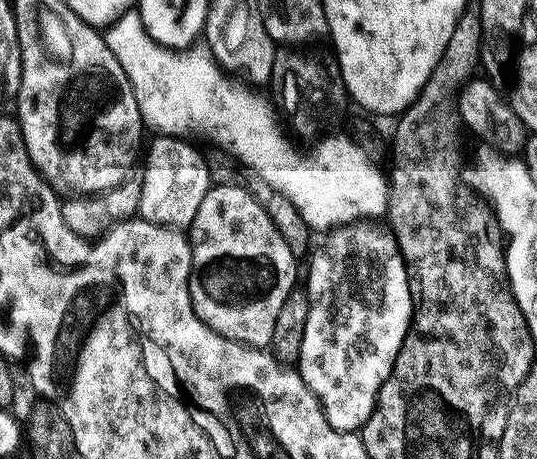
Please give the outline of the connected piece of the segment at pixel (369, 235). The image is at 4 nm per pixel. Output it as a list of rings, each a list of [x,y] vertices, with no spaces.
[[[360,223],[357,225],[350,225],[347,227],[339,227],[333,232],[329,234],[330,242],[326,245],[326,250],[323,253],[315,252],[313,256],[309,258],[310,261],[310,285],[308,284],[309,292],[312,294],[310,299],[310,310],[308,311],[308,323],[304,323],[304,343],[300,347],[300,355],[298,356],[296,362],[296,368],[298,373],[304,379],[304,383],[307,387],[312,391],[312,395],[316,395],[316,399],[319,403],[322,404],[322,410],[324,411],[324,415],[328,419],[328,423],[332,428],[338,429],[342,433],[352,433],[358,430],[361,430],[362,426],[365,425],[366,420],[372,415],[372,411],[374,410],[374,406],[378,404],[378,392],[380,391],[380,387],[386,382],[388,379],[388,375],[392,371],[392,367],[396,363],[396,355],[400,351],[400,347],[404,343],[404,339],[406,338],[406,332],[410,329],[410,318],[414,315],[414,294],[410,288],[410,275],[406,272],[406,264],[404,263],[404,259],[402,258],[402,253],[398,250],[398,244],[396,243],[396,239],[394,238],[393,232],[387,231],[386,233],[382,229],[372,229],[370,227],[366,227],[364,223]]]

